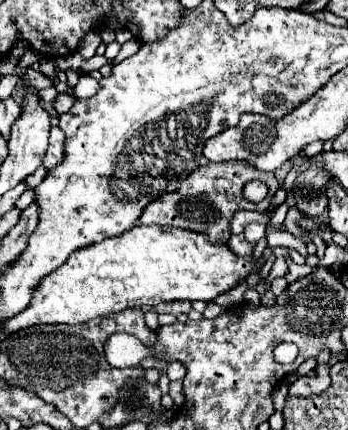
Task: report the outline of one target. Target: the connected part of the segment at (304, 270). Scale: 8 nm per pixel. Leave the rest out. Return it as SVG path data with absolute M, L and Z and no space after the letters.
M289 257L285 258L288 265L288 273L284 276L288 283L296 281L300 277L308 277L311 274L311 267L307 264L297 265Z

